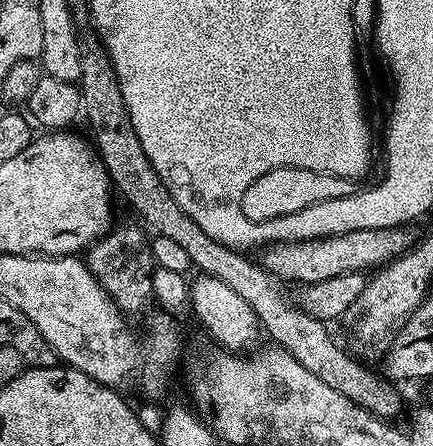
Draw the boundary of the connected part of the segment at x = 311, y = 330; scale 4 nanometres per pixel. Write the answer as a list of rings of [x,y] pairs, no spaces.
[[[88,32],[80,35],[81,42],[81,76],[79,85],[81,88],[81,109],[84,121],[89,121],[93,129],[92,145],[95,147],[96,155],[105,165],[105,171],[109,173],[109,181],[116,193],[125,197],[125,202],[142,218],[150,231],[156,236],[167,236],[175,240],[187,252],[190,263],[200,273],[215,276],[217,280],[223,280],[239,292],[247,304],[255,312],[260,329],[269,333],[270,343],[282,346],[307,372],[319,376],[323,384],[335,388],[347,400],[351,400],[355,406],[361,406],[368,414],[376,418],[386,420],[396,419],[396,414],[401,410],[401,394],[396,390],[392,381],[386,380],[364,370],[357,362],[352,362],[347,355],[341,351],[336,340],[329,335],[330,327],[324,322],[307,316],[307,312],[291,304],[291,298],[285,295],[286,287],[278,279],[274,278],[264,266],[253,262],[249,256],[244,256],[238,251],[231,250],[211,240],[207,232],[195,224],[175,204],[175,200],[167,192],[167,188],[161,183],[159,172],[151,168],[151,160],[143,152],[143,146],[139,144],[139,138],[135,136],[135,130],[129,119],[127,106],[123,100],[123,94],[119,92],[119,82],[113,71],[113,65],[109,59],[109,53],[101,45],[96,33]]]

